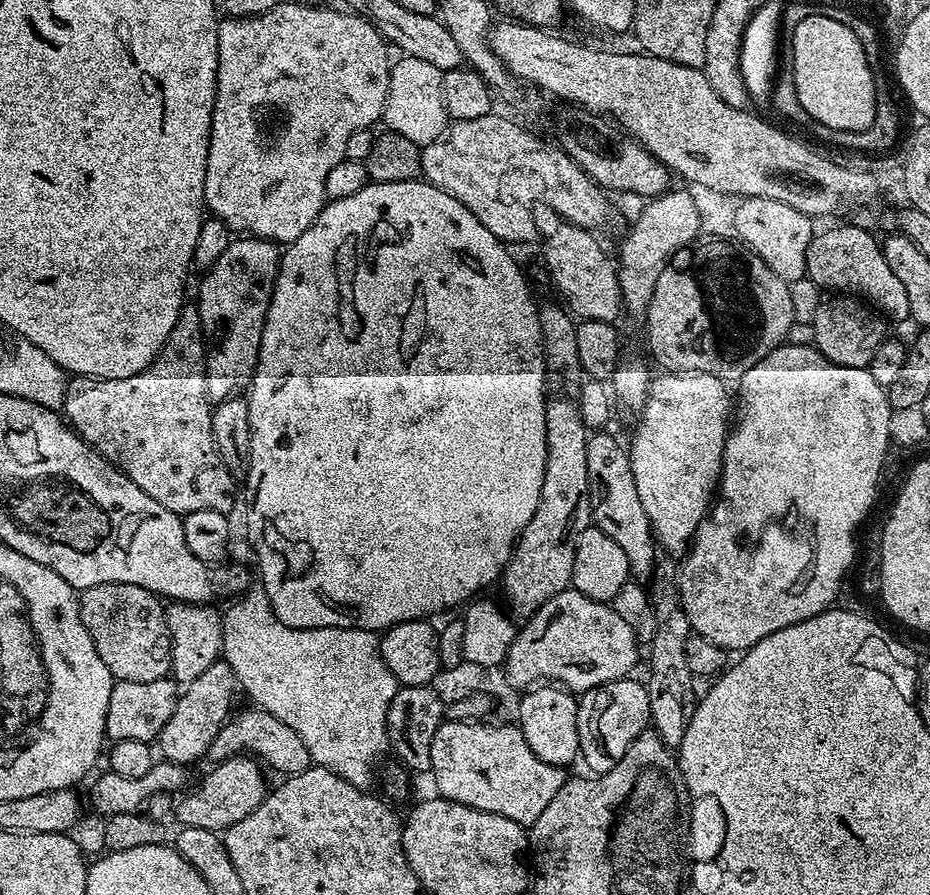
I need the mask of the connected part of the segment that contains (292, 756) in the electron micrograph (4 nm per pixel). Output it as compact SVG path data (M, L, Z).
M248 706L245 712L238 712L224 723L222 730L218 730L214 742L207 750L207 759L219 762L232 756L251 754L263 761L269 769L272 767L274 771L281 772L279 775L284 778L299 776L312 764L310 754L306 750L306 742L302 742L302 738L298 738L298 734L290 730L286 722L279 721L274 718L274 714L255 706Z

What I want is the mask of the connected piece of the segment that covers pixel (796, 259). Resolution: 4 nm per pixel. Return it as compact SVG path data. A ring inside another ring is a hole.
M761 196L743 197L736 205L734 217L734 236L748 251L753 252L778 278L789 282L803 280L806 276L806 250L814 235L813 217L786 206L786 202L777 202L774 198Z

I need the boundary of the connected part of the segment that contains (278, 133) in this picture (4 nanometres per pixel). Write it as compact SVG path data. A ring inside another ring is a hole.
M277 2L269 12L263 12L261 16L233 16L224 18L219 21L220 29L218 30L218 74L216 75L216 101L214 102L214 110L212 111L212 129L210 130L210 146L208 147L208 157L206 158L206 190L204 191L205 209L215 219L220 220L229 232L233 234L247 234L256 236L260 240L271 240L277 246L287 246L295 242L299 236L306 234L308 227L316 221L320 211L324 209L326 203L326 177L330 174L330 170L334 170L334 166L338 166L338 162L342 162L346 154L346 141L350 139L350 134L354 134L360 128L371 129L372 124L380 124L384 115L384 107L386 106L386 98L388 97L388 87L390 86L390 59L388 60L389 45L386 43L380 31L365 20L363 16L357 16L355 12L348 10L339 10L335 12L332 8L319 8L319 6L298 6L295 2Z

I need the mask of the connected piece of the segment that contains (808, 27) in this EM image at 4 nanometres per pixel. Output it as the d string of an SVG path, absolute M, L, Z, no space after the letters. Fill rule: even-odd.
M819 14L802 18L791 42L794 46L794 82L806 116L833 128L836 134L858 133L869 128L876 113L878 80L872 77L873 65L868 63L854 31L827 14Z

